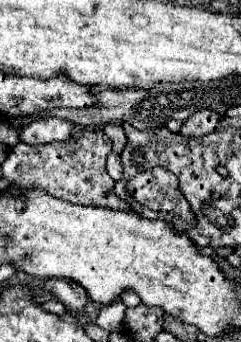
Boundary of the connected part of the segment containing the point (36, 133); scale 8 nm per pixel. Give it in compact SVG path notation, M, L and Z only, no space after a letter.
M47 116L47 118L37 118L27 128L21 130L21 142L27 144L49 144L55 140L67 140L73 132L75 124L71 120Z

